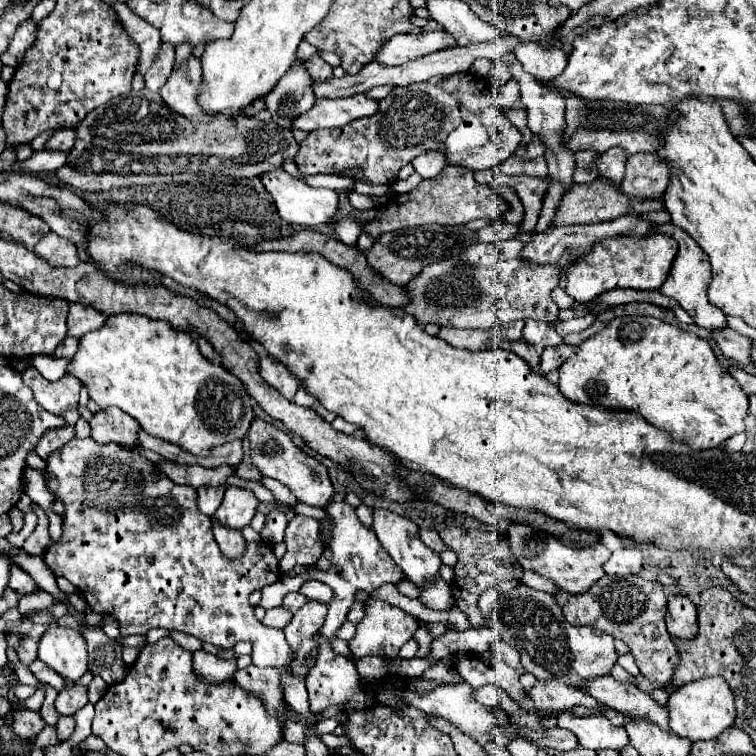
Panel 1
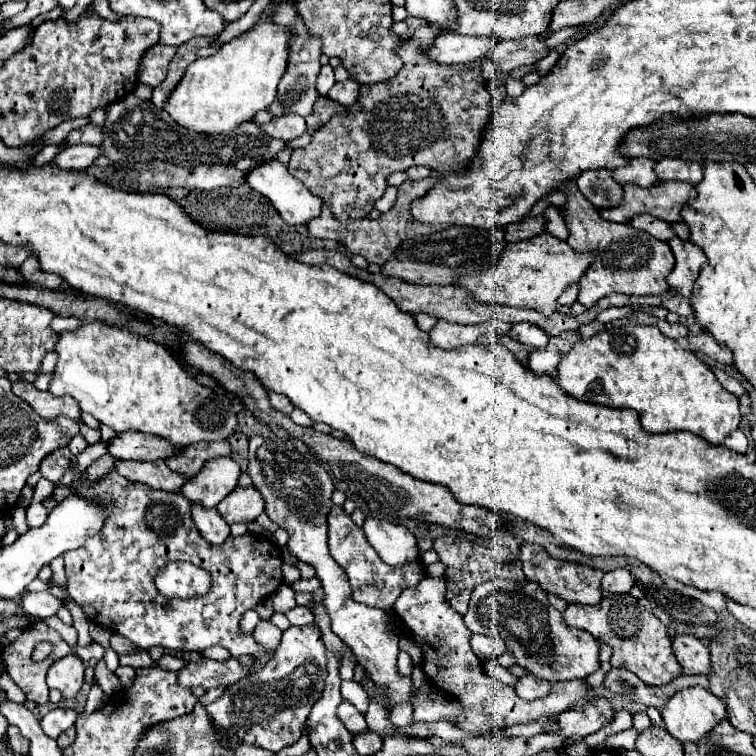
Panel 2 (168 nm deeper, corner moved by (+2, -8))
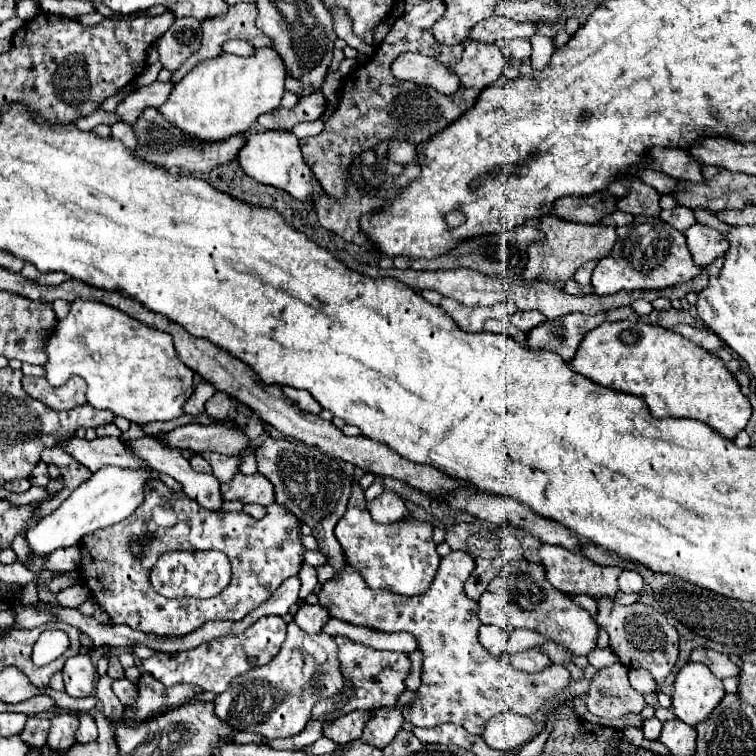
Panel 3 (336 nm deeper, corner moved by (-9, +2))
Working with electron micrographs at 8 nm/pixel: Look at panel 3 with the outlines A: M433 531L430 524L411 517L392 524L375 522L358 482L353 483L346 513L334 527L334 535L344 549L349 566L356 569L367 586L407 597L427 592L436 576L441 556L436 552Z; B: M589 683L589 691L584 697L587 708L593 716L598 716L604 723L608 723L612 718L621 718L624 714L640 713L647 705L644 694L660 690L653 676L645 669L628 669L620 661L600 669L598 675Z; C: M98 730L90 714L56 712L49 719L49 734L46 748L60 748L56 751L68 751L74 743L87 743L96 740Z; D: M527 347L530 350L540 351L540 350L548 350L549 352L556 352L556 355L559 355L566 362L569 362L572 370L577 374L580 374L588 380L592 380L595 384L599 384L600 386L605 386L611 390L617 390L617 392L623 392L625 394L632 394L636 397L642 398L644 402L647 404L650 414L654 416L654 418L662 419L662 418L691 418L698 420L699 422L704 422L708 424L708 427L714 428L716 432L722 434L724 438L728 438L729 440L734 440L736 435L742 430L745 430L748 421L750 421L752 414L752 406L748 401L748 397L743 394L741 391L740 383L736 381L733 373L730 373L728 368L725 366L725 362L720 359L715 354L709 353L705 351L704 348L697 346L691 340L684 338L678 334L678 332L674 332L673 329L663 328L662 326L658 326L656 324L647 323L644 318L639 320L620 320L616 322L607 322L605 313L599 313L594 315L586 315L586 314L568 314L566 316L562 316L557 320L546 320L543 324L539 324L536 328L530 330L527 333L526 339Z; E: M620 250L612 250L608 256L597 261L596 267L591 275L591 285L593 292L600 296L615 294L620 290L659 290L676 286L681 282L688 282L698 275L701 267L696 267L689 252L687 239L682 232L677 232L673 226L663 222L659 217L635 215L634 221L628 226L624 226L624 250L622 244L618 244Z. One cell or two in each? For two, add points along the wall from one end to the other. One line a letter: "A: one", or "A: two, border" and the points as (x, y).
A: one
B: two, border (629, 669), (629, 683), (643, 695)
C: two, border (80, 714), (74, 732), (75, 742)
D: two, border (605, 321), (594, 327), (579, 342), (569, 362)
E: one

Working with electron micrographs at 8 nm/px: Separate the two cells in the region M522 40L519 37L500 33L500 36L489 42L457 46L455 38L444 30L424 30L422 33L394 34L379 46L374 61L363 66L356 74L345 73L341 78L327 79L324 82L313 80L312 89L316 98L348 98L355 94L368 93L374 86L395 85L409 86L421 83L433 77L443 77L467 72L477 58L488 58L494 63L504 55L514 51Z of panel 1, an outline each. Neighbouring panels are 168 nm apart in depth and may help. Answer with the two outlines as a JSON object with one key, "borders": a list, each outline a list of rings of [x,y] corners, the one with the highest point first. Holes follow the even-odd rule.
{"borders":[[[[424,30],[422,33],[394,34],[379,46],[374,62],[384,66],[399,66],[455,46],[455,38],[444,30]]],[[[500,33],[500,36],[489,42],[470,44],[462,47],[455,45],[452,46],[451,49],[426,54],[415,60],[404,62],[404,64],[400,64],[399,66],[384,66],[371,61],[369,64],[363,66],[362,70],[359,70],[356,74],[345,73],[341,78],[332,76],[332,78],[324,82],[316,82],[313,80],[312,89],[316,98],[348,98],[349,96],[355,96],[355,94],[368,93],[374,86],[409,86],[410,84],[425,82],[433,77],[443,77],[467,72],[471,64],[473,64],[474,60],[477,58],[488,58],[488,60],[496,63],[500,61],[504,55],[514,51],[514,48],[521,42],[522,40],[520,40],[519,37],[514,35],[507,37],[506,34]]]]}

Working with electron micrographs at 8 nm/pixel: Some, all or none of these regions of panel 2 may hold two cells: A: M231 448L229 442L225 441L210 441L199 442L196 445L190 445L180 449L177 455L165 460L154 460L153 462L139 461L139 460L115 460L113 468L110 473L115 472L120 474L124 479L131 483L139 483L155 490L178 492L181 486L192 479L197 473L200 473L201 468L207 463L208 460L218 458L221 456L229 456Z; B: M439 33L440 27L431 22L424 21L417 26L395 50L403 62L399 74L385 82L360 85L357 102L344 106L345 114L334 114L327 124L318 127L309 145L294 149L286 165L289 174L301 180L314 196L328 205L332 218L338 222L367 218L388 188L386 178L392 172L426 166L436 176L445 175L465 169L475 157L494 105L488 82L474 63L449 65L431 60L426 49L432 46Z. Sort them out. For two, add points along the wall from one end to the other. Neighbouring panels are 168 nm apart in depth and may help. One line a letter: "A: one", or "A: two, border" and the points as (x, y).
A: two, border (166, 461), (166, 464), (173, 471), (188, 478)
B: one

